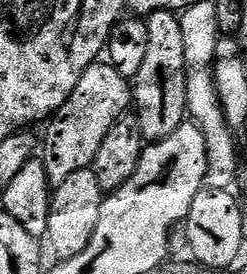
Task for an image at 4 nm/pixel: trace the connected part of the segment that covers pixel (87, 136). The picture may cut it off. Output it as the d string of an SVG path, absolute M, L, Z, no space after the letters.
M102 59L89 65L84 75L80 75L80 83L76 83L72 95L45 126L46 146L43 149L41 146L40 160L44 171L48 171L51 186L64 183L64 179L68 179L68 175L76 175L76 171L91 168L96 151L100 151L108 131L112 131L112 127L116 127L120 118L127 116L131 109L132 85L128 78Z

